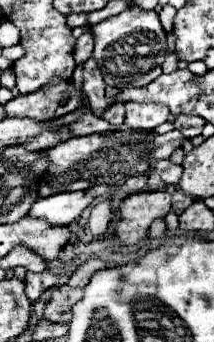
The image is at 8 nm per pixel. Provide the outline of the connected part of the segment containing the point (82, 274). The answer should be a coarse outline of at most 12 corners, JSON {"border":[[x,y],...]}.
{"border":[[88,259],[74,271],[66,285],[84,287],[92,273],[106,267],[100,259]]}

